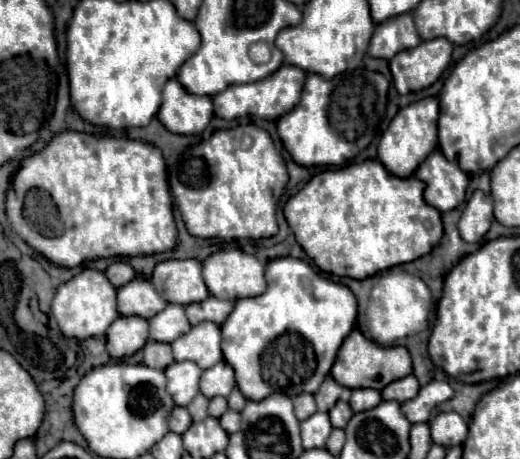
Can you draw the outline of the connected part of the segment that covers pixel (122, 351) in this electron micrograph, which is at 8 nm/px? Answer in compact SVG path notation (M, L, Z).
M118 317L108 333L108 353L114 359L132 357L136 351L140 351L148 339L148 321L142 317Z

